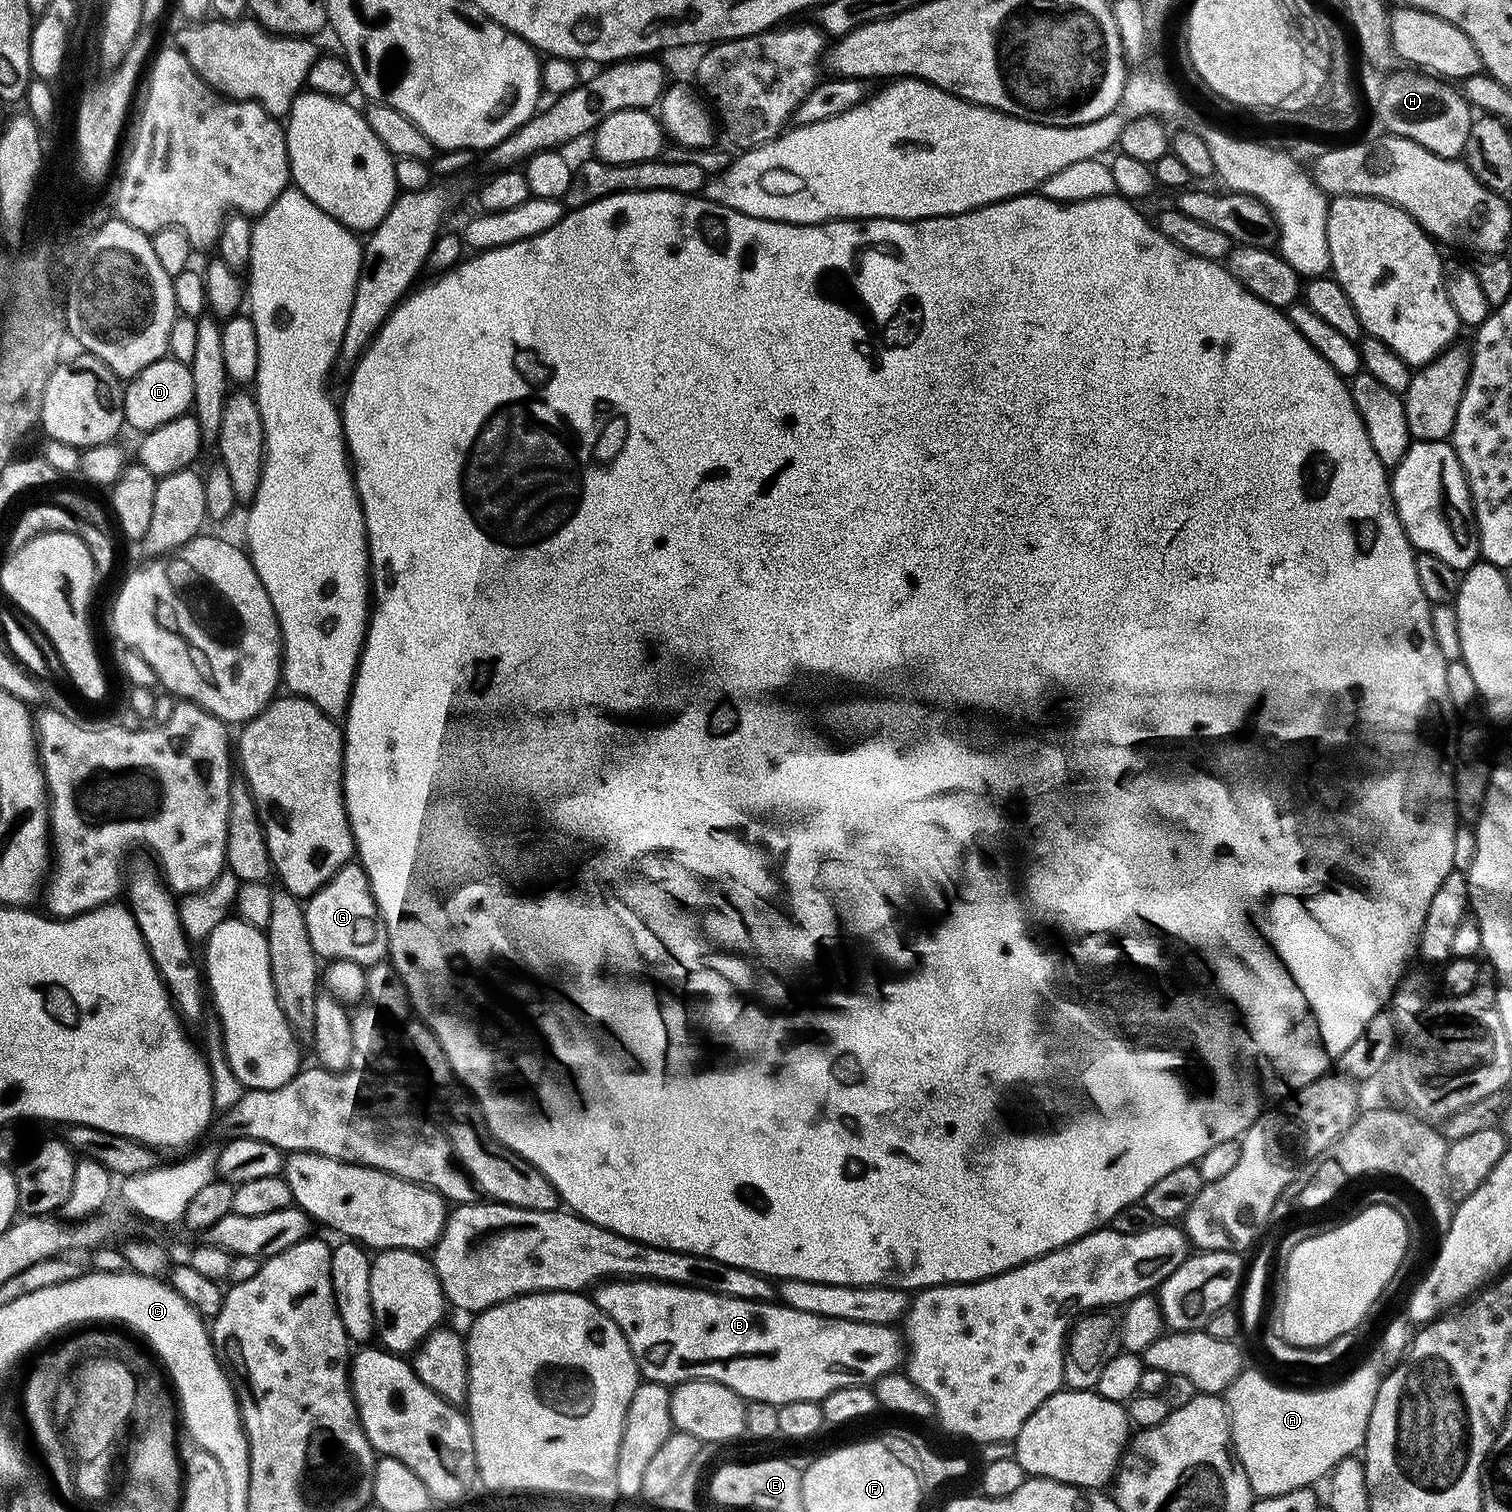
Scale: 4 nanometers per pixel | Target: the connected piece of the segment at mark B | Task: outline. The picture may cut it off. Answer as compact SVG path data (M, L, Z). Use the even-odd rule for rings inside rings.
M610 1280L595 1285L594 1299L596 1305L615 1322L618 1330L626 1338L630 1346L636 1365L640 1367L640 1375L644 1380L653 1380L659 1384L675 1386L684 1384L687 1380L709 1380L718 1382L730 1390L734 1390L745 1402L758 1401L770 1403L775 1406L802 1402L803 1400L823 1401L834 1390L854 1388L857 1386L875 1385L879 1376L887 1372L897 1371L906 1356L906 1344L901 1333L895 1327L887 1324L867 1324L866 1322L844 1321L842 1318L822 1317L814 1314L807 1307L787 1308L781 1302L765 1302L763 1300L743 1300L742 1298L726 1298L722 1294L707 1292L701 1288L687 1288L681 1284L663 1284L657 1280Z

